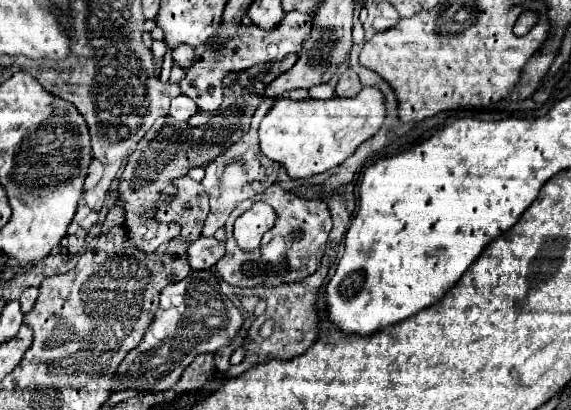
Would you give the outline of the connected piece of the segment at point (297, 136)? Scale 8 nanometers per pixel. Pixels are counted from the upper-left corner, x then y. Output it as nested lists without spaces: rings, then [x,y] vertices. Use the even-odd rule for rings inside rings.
[[[363,88],[355,98],[309,98],[305,102],[279,98],[261,120],[259,146],[269,160],[279,162],[287,170],[289,178],[311,178],[343,164],[359,144],[377,134],[383,120],[385,100],[377,88]]]

